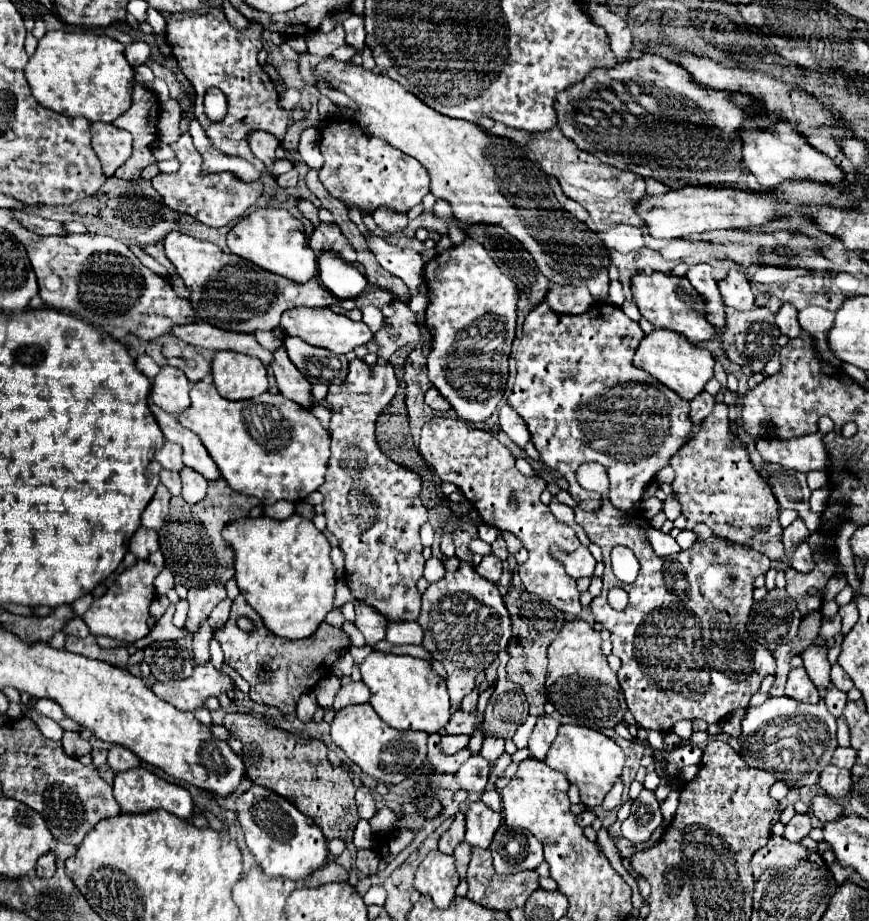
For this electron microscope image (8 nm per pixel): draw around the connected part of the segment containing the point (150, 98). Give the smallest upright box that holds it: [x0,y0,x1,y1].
[112,82,160,180]

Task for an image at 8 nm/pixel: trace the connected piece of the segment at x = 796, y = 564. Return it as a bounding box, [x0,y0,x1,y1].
[788,542,814,572]

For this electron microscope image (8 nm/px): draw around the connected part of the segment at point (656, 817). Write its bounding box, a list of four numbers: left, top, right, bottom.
[622,790,662,844]

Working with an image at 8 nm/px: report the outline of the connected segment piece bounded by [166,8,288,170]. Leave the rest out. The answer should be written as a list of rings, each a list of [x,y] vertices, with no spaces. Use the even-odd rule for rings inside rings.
[[[212,8],[200,16],[186,16],[182,20],[170,20],[166,24],[166,42],[172,48],[174,58],[182,74],[190,80],[196,98],[194,98],[194,114],[196,120],[206,130],[212,146],[226,154],[236,154],[246,158],[258,170],[264,170],[264,164],[250,152],[248,134],[254,130],[266,130],[282,142],[282,126],[288,126],[288,112],[278,104],[278,92],[258,64],[256,54],[262,48],[262,26],[250,24],[246,30],[236,30],[226,20],[220,8]],[[208,88],[220,88],[226,96],[230,112],[220,122],[210,122],[204,114],[204,94]]]

